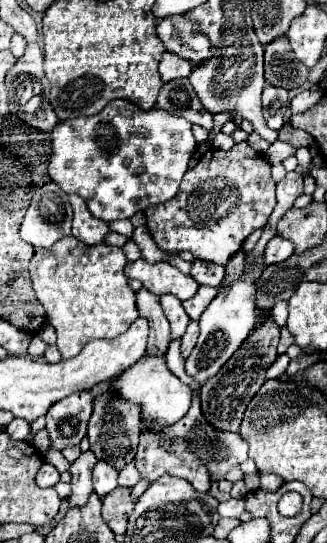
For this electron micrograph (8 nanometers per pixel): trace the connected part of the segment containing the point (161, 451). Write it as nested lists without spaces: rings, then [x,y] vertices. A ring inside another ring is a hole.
[[[152,430],[142,432],[134,460],[140,474],[150,478],[150,482],[168,472],[188,480],[202,492],[208,492],[212,486],[208,472],[196,464],[196,456],[192,456],[192,452],[184,452],[184,444],[164,444],[164,440],[160,440],[160,436],[156,436]]]

